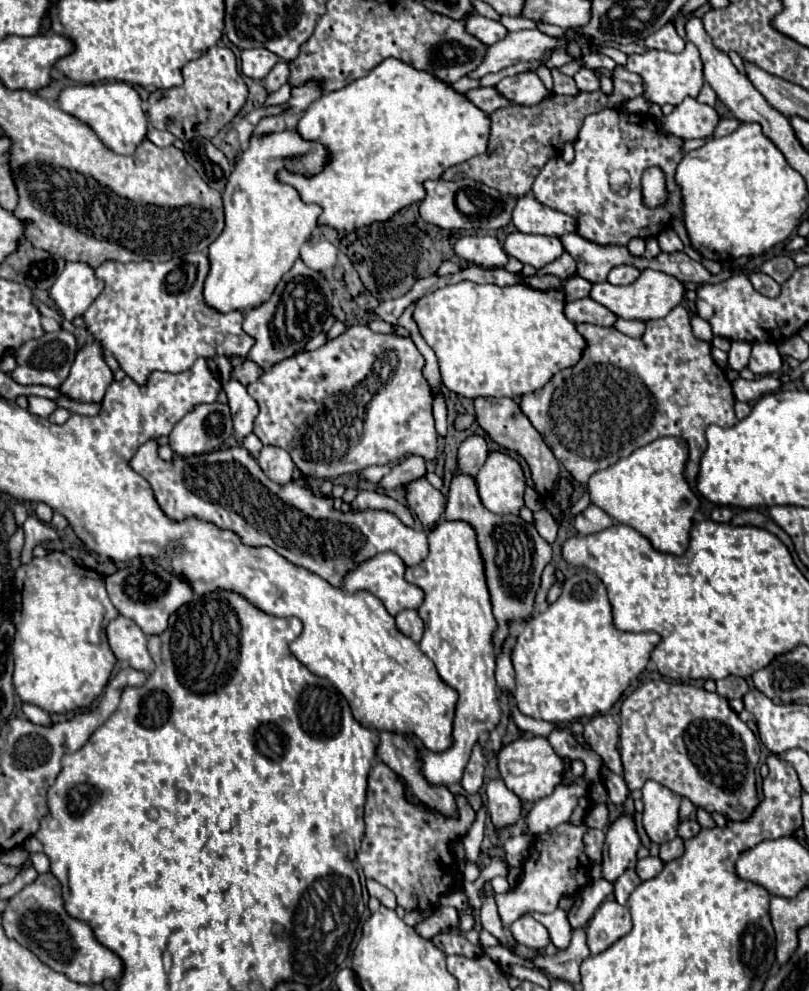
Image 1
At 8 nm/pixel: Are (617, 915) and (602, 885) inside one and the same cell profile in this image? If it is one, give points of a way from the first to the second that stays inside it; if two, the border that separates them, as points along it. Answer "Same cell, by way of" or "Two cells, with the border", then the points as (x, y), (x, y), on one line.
Two cells, with the border (584, 927), (593, 917), (597, 908), (605, 900), (613, 896)

